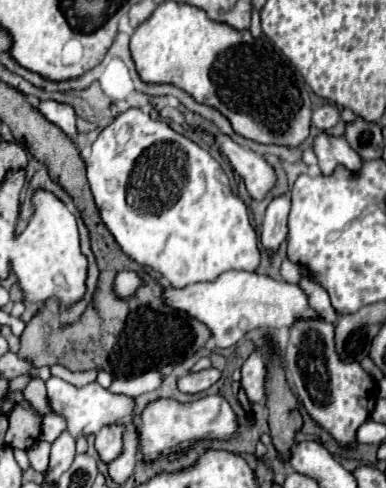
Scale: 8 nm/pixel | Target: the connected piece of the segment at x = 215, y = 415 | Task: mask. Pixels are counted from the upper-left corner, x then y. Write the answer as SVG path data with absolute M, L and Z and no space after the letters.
M206 395L192 403L180 403L174 399L156 399L144 407L142 415L134 417L134 423L144 463L154 463L160 457L176 461L200 441L206 439L228 441L238 435L238 417L230 407L230 403L226 401L226 397L222 395Z

